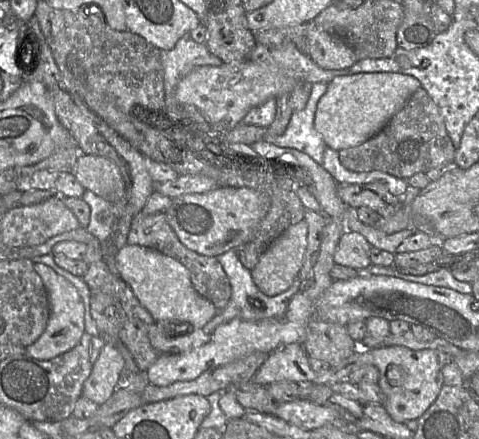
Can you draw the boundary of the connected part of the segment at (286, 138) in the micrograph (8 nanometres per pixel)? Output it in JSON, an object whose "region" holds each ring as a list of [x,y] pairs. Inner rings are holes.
{"region":[[[314,83],[305,108],[293,111],[286,131],[277,137],[266,135],[264,140],[279,147],[297,149],[321,165],[327,146],[322,135],[314,127],[314,117],[317,103],[326,90],[326,83]]]}

